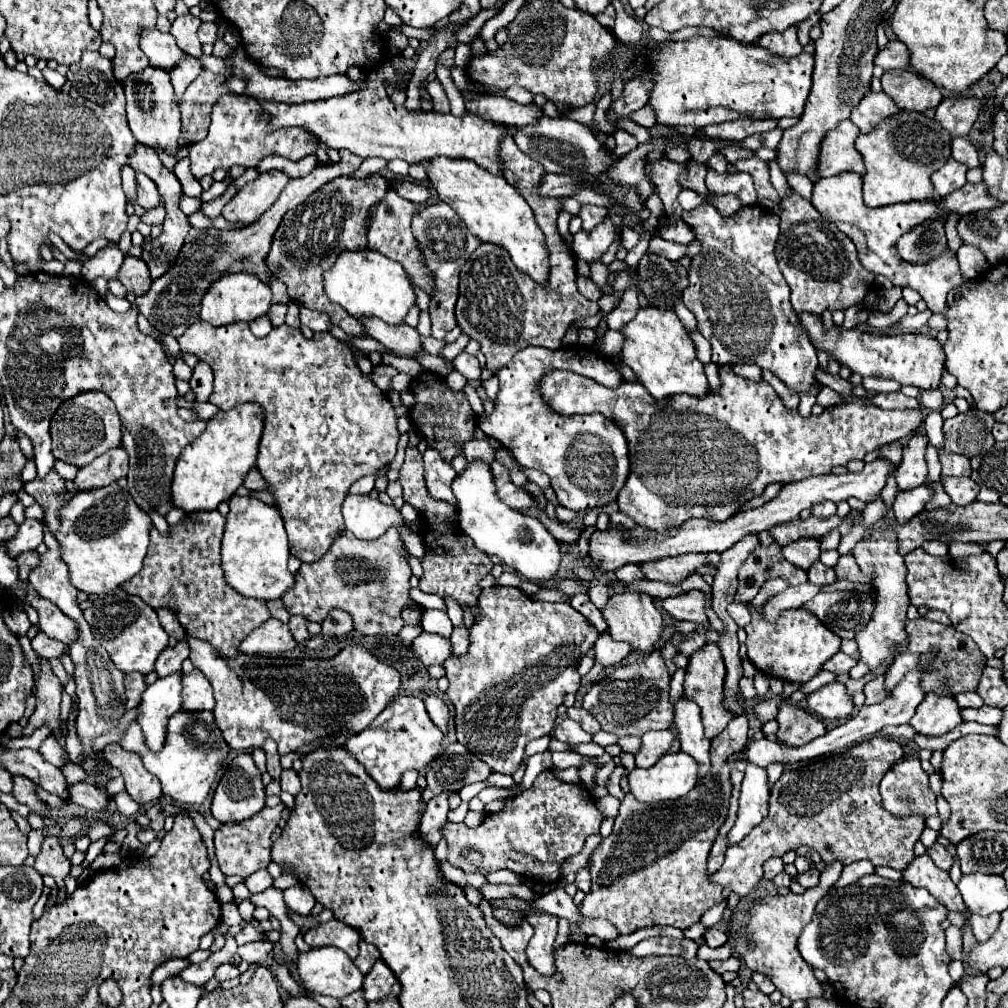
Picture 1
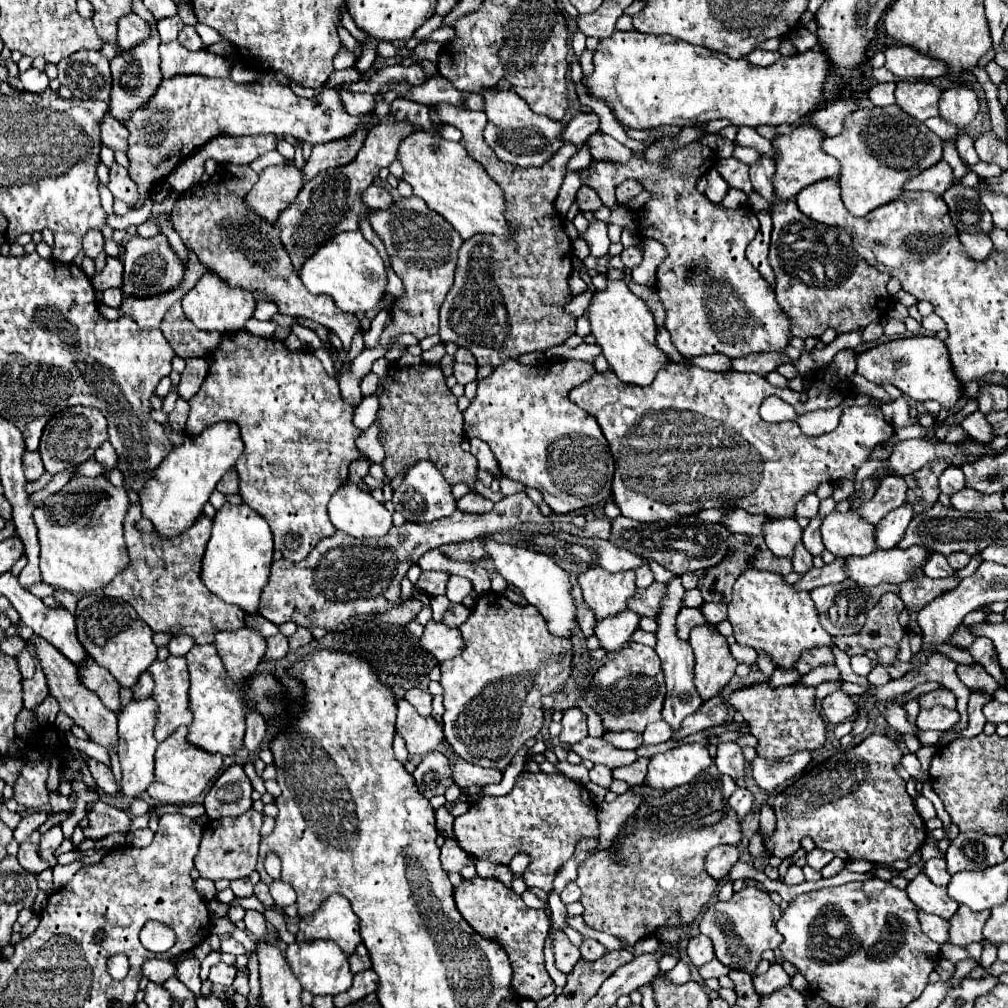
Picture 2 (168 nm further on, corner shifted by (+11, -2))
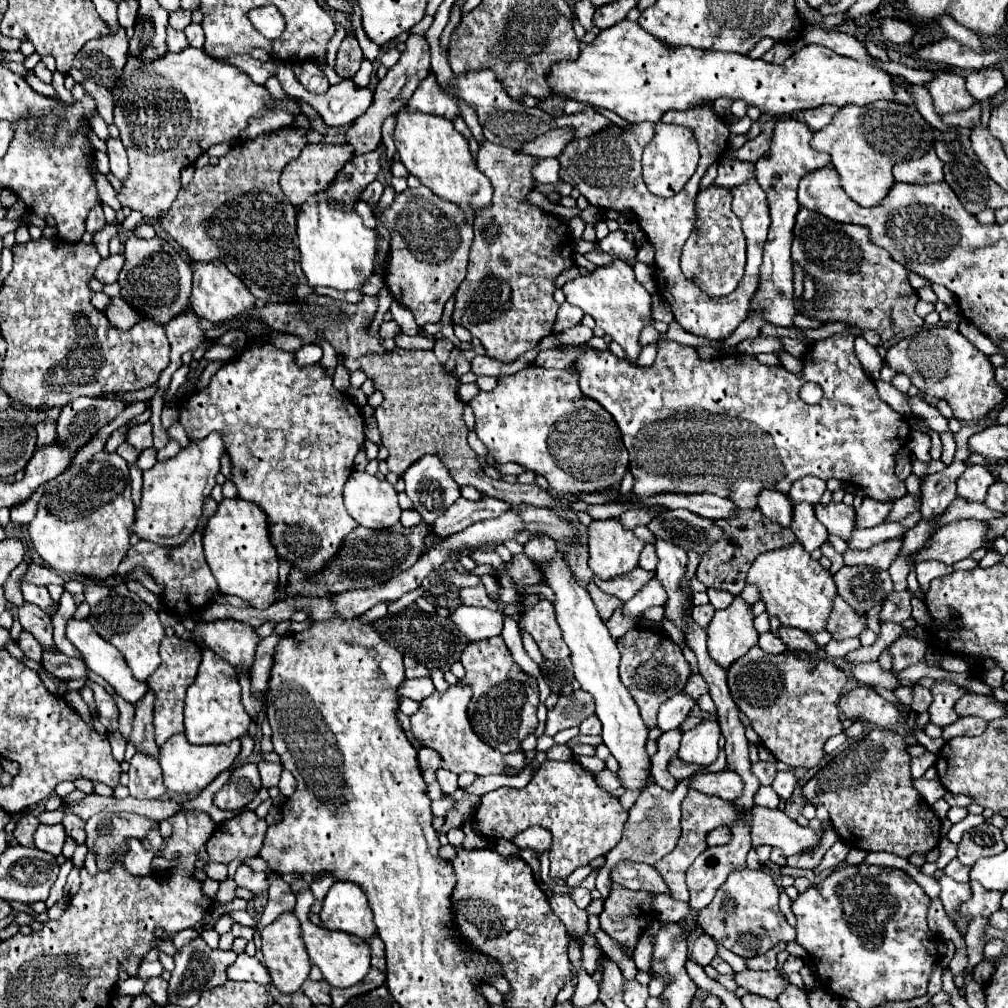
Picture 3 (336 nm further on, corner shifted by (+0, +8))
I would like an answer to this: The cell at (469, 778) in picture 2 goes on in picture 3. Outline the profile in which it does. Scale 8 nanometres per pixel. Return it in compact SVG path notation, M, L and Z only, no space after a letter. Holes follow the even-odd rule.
M458 681L456 685L450 685L444 693L432 693L428 699L420 703L420 709L410 717L410 731L412 735L424 745L440 753L444 757L444 769L454 773L476 773L476 775L490 775L490 773L502 773L508 765L514 769L520 769L524 765L524 753L500 753L492 747L488 747L474 731L468 719L468 703L472 699L470 685Z

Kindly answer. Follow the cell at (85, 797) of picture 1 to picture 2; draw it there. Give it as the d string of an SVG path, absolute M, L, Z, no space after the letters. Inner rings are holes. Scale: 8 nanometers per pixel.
M97 799L91 811L87 811L87 819L89 824L85 829L85 837L89 839L103 839L109 833L115 833L115 831L127 833L129 829L127 813L123 809L103 803L101 799Z

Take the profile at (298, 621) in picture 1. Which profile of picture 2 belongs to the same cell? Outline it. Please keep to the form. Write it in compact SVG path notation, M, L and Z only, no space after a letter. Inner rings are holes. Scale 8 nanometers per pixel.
M283 633L267 637L267 653L265 659L281 659L289 649L289 639Z

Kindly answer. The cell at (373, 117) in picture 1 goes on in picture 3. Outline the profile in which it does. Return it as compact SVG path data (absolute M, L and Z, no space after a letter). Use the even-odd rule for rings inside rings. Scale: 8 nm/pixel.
M186 47L180 53L166 53L156 61L142 61L128 55L122 75L116 79L114 89L110 91L114 97L114 125L120 129L120 139L128 153L130 173L122 181L122 189L118 191L118 201L134 211L140 211L148 219L156 219L160 211L168 211L172 201L180 191L180 171L192 165L200 153L208 151L216 143L228 143L238 137L240 131L248 125L250 117L256 117L266 107L278 105L292 113L300 113L296 101L276 101L266 87L252 83L252 79L234 65L212 59L204 53L204 49Z

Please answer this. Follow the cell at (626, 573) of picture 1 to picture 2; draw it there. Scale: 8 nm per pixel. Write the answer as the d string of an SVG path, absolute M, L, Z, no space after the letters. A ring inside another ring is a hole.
M639 567L639 569L635 571L635 577L637 577L637 587L639 587L639 589L647 589L647 587L655 581L649 567Z

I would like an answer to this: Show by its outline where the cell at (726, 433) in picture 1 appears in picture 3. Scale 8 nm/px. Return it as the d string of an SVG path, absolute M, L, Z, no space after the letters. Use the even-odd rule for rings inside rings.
M844 331L844 333L834 333L832 337L824 339L824 341L816 341L812 345L806 347L806 353L802 357L804 365L802 365L802 377L800 375L794 375L790 373L788 369L784 369L782 365L762 365L756 361L756 357L750 357L750 355L722 355L718 359L712 359L712 361L704 361L698 357L696 349L694 347L684 347L676 341L668 341L668 339L660 339L656 345L658 345L658 355L656 355L656 361L652 367L638 367L638 365L632 365L630 361L626 359L618 359L610 349L606 351L598 351L598 349L592 349L592 347L586 347L586 351L576 359L576 371L578 371L578 385L580 385L580 391L598 401L604 409L610 411L610 415L614 417L614 421L618 423L620 431L622 431L622 439L624 439L624 445L630 453L630 473L634 475L634 491L636 495L656 495L656 491L684 491L684 493L708 493L712 491L714 487L724 487L726 493L730 493L730 501L736 505L736 507L756 507L756 495L764 489L764 487L774 487L778 489L780 493L788 493L792 483L800 477L806 477L806 475L814 475L818 479L838 479L838 481L844 481L844 483L852 483L856 487L860 487L864 491L866 497L872 497L876 501L892 501L892 499L900 499L904 497L908 491L906 491L906 485L902 479L896 477L894 473L894 467L896 467L896 455L900 453L900 449L904 447L906 439L908 439L908 433L910 433L910 427L906 423L906 419L896 413L888 403L884 403L880 397L878 397L878 391L876 391L876 385L874 381L864 373L864 369L860 367L860 361L856 359L856 353L854 353L854 335L850 331ZM808 381L814 381L822 387L824 391L824 397L818 405L806 405L800 397L798 397L798 391L804 383Z

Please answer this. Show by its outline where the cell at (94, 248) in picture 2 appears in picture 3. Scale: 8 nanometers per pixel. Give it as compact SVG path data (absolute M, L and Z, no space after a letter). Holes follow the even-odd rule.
M98 205L98 207L94 207L90 211L90 215L86 219L86 231L88 233L94 233L94 231L102 229L104 225L106 225L106 221L104 221L104 213L102 213L102 205Z

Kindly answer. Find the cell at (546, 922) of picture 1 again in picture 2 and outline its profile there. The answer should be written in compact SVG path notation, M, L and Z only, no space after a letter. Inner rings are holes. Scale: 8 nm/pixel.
M483 877L463 881L461 887L455 889L455 903L461 915L477 933L495 939L509 955L513 967L513 989L517 999L527 997L539 1001L555 991L555 983L551 981L543 963L543 945L549 933L549 917L545 915L545 911L529 909L523 903L521 895L517 895L513 889L501 885L495 879Z

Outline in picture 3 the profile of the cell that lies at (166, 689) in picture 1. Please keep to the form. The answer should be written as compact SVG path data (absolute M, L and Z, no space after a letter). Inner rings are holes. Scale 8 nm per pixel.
M136 753L130 761L130 795L134 799L160 799L168 789L162 781L162 769L150 755Z

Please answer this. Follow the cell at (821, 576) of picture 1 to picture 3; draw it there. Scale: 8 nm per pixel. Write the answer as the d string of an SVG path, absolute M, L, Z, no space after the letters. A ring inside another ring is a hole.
M792 503L792 525L790 525L790 529L802 541L802 545L808 553L820 549L828 537L828 531L814 517L810 503Z

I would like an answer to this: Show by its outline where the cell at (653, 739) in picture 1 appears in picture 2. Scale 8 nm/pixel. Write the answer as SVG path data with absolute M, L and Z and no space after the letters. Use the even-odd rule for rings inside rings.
M657 721L653 725L649 725L643 733L643 743L645 745L657 745L663 741L669 741L673 735L673 731L669 729L669 725L665 721Z

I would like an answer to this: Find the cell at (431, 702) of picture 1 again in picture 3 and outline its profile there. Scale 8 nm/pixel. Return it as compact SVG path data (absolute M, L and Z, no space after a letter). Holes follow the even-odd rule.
M422 677L422 679L404 679L404 683L398 687L398 691L400 691L398 693L400 699L410 697L410 699L420 703L424 697L432 695L436 689L434 689L430 677Z

